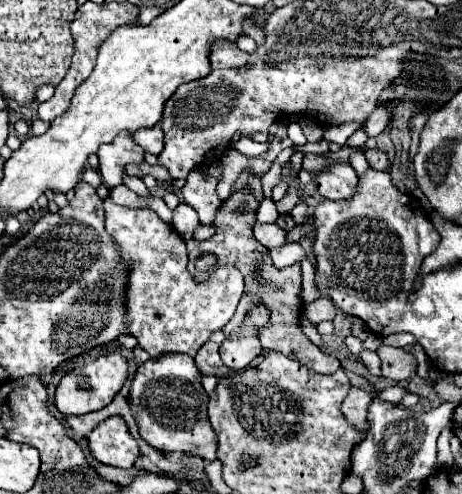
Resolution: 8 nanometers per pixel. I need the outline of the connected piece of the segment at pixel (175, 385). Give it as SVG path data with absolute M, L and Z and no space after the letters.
M162 355L156 361L148 359L138 367L130 389L130 405L134 417L138 417L142 437L158 451L182 451L198 455L204 461L216 459L216 433L206 413L208 395L204 393L200 379L202 373L194 359L186 355Z

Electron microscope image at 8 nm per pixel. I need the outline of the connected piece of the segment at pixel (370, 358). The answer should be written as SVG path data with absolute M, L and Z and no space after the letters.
M362 351L360 357L362 357L364 365L370 367L372 375L380 375L380 357L378 357L376 351Z

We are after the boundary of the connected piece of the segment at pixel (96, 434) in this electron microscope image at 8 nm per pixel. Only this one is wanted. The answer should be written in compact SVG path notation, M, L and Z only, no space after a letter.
M114 415L102 421L88 437L90 453L104 465L112 467L132 467L140 457L136 439L130 435L124 417Z

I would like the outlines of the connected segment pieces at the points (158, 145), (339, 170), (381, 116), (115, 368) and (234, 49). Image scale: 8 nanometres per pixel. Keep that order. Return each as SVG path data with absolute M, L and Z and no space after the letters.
M154 125L150 129L140 129L138 133L134 133L134 143L140 145L144 153L158 155L164 147L164 133L162 133L160 125Z
M338 163L318 173L314 177L314 183L320 195L326 199L348 199L358 189L358 175L350 165Z
M376 107L376 111L368 117L368 121L362 125L368 137L378 137L388 125L388 113L382 107Z
M120 353L102 355L102 357L82 365L80 369L68 371L56 387L54 403L56 403L58 411L64 415L86 415L86 413L98 411L114 399L114 395L122 389L126 377L128 377L128 363Z
M218 39L214 41L214 45L210 47L210 63L212 69L226 69L226 67L242 67L248 61L248 53L240 51L238 45Z

